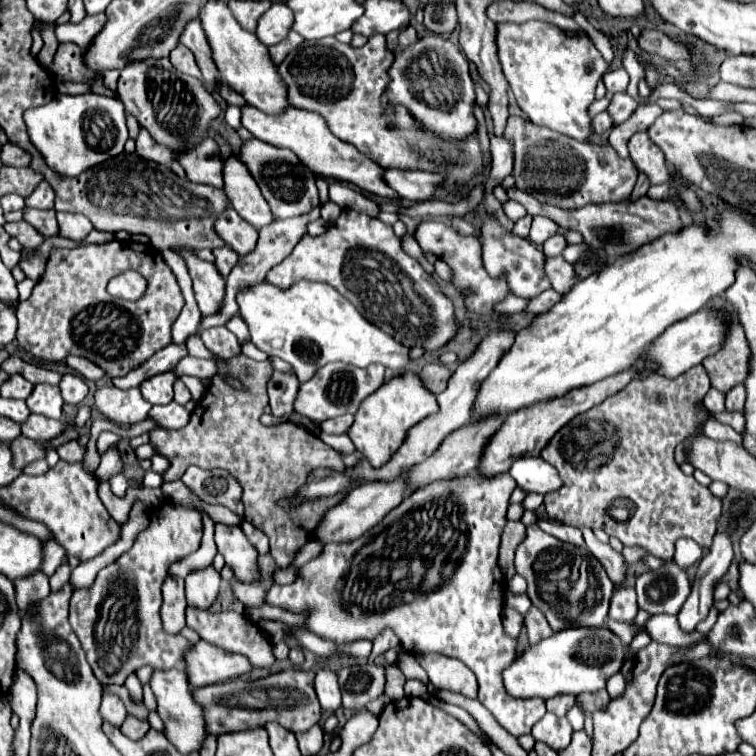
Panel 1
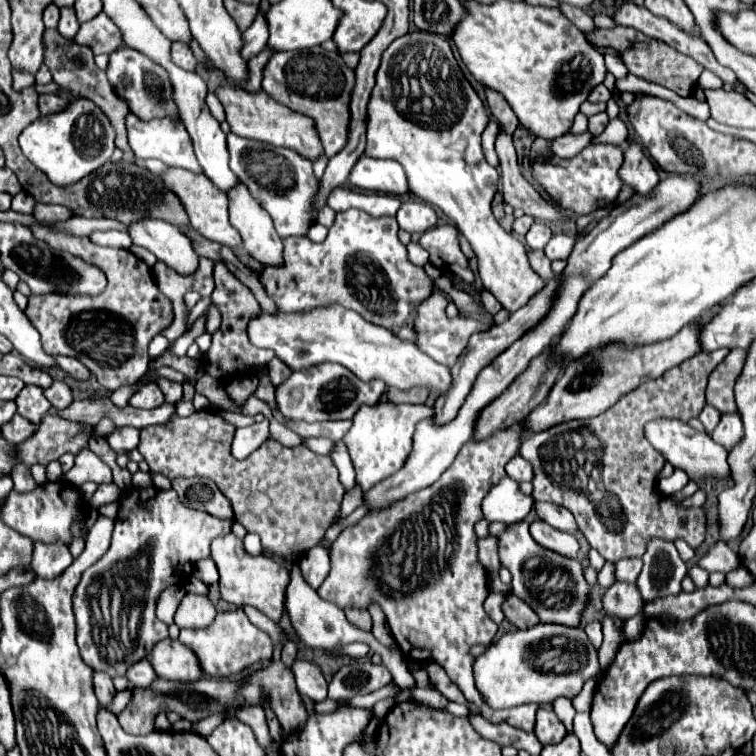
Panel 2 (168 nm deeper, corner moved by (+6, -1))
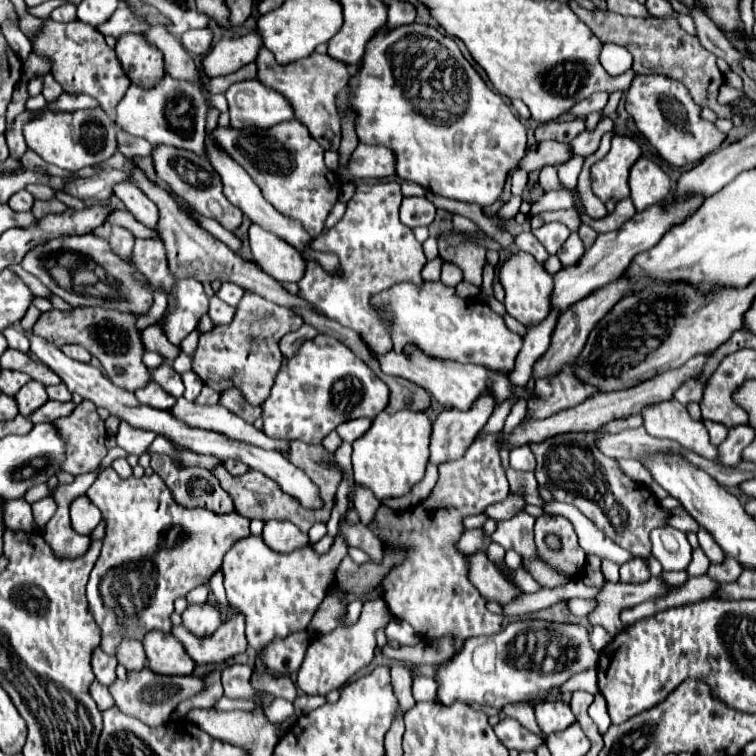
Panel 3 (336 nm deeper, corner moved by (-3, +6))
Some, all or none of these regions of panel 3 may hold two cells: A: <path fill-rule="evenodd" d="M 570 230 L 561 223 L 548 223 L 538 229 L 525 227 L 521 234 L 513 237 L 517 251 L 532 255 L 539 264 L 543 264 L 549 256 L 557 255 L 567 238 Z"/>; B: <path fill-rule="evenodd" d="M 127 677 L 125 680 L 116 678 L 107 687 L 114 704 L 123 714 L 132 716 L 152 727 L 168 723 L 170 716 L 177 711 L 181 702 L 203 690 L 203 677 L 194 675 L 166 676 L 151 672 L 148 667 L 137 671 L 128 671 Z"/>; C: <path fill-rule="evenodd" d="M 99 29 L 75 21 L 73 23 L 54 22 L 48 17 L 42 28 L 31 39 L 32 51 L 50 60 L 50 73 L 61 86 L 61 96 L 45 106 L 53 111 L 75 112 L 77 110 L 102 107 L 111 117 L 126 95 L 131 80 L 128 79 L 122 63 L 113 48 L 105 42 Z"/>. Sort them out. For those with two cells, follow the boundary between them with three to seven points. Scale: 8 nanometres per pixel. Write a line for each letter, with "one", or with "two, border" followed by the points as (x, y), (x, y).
A: two, border (531, 229), (531, 233), (549, 255)
B: one
C: two, border (62, 92), (90, 95), (99, 106)

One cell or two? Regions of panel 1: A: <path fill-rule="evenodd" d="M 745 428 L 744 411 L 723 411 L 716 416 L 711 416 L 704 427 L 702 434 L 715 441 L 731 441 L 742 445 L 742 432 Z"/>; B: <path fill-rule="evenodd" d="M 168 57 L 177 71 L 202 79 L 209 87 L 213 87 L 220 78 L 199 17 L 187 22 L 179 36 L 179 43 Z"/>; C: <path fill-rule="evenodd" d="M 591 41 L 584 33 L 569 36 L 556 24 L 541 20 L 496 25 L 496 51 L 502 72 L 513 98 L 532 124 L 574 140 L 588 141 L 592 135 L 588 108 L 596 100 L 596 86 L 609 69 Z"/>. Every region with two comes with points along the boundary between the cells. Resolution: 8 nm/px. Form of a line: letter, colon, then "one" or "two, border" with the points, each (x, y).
A: two, border (715, 416), (728, 424), (741, 433)
B: two, border (179, 43), (182, 43), (193, 55), (202, 78)
C: one

